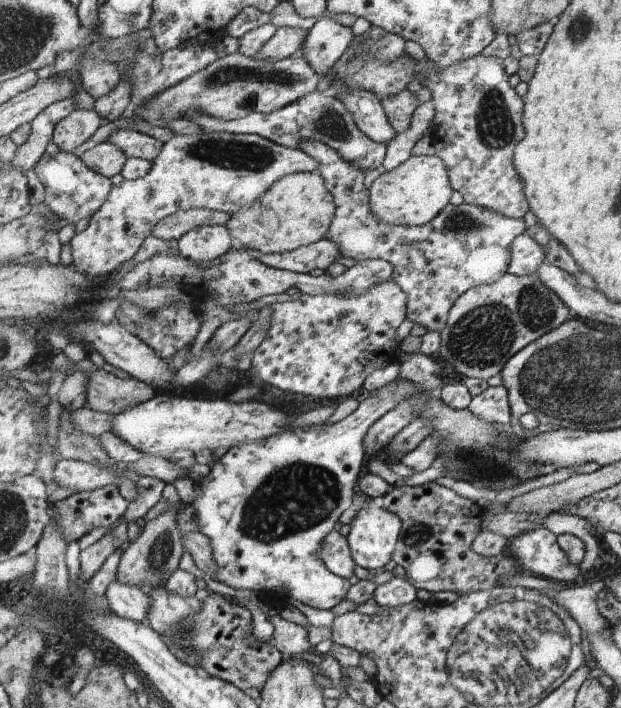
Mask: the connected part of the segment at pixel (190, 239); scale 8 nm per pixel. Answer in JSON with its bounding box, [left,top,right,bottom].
[178,225,237,263]

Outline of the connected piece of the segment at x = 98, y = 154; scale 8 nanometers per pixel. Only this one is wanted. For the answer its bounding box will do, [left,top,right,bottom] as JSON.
[82,140,127,178]

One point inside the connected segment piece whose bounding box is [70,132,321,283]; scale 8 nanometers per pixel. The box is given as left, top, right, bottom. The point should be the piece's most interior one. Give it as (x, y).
(223, 171)

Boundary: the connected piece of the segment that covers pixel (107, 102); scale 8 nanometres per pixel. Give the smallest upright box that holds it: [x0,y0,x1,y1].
[95,80,133,121]

